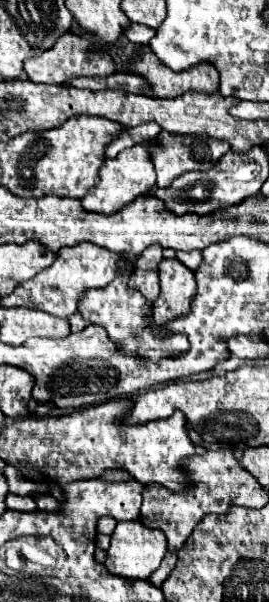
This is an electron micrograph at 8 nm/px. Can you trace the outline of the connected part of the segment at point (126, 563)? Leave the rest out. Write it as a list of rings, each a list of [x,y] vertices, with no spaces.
[[[139,520],[117,522],[117,528],[111,534],[111,548],[107,550],[105,568],[109,574],[119,574],[129,582],[133,582],[135,578],[149,578],[149,574],[159,568],[165,552],[167,552],[167,540],[163,538],[161,530],[147,528]]]

